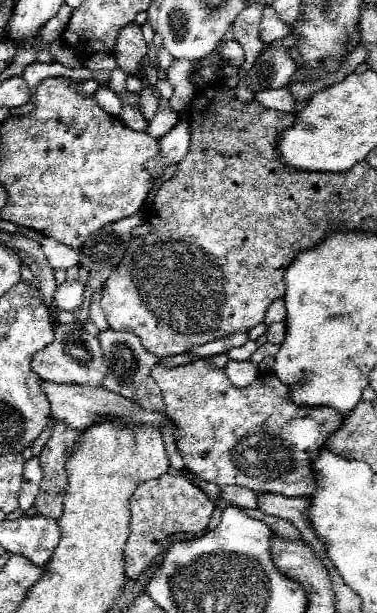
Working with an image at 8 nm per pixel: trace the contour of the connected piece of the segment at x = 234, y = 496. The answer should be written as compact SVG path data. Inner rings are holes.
M223 486L221 498L239 508L257 508L257 494L243 486Z

